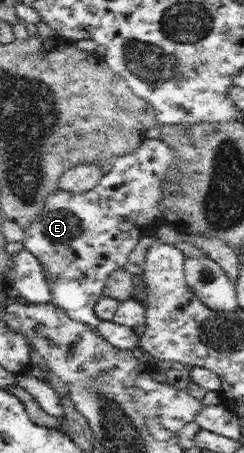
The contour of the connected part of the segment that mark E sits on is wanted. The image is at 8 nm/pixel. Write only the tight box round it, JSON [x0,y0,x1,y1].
[23,138,177,350]

